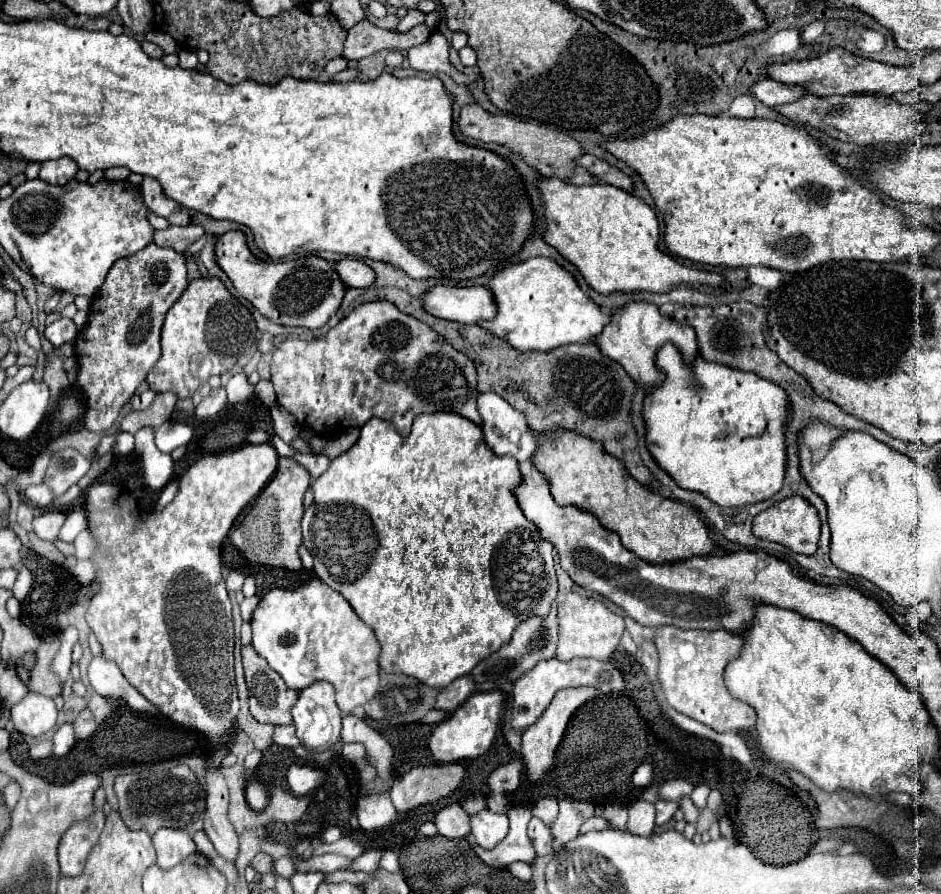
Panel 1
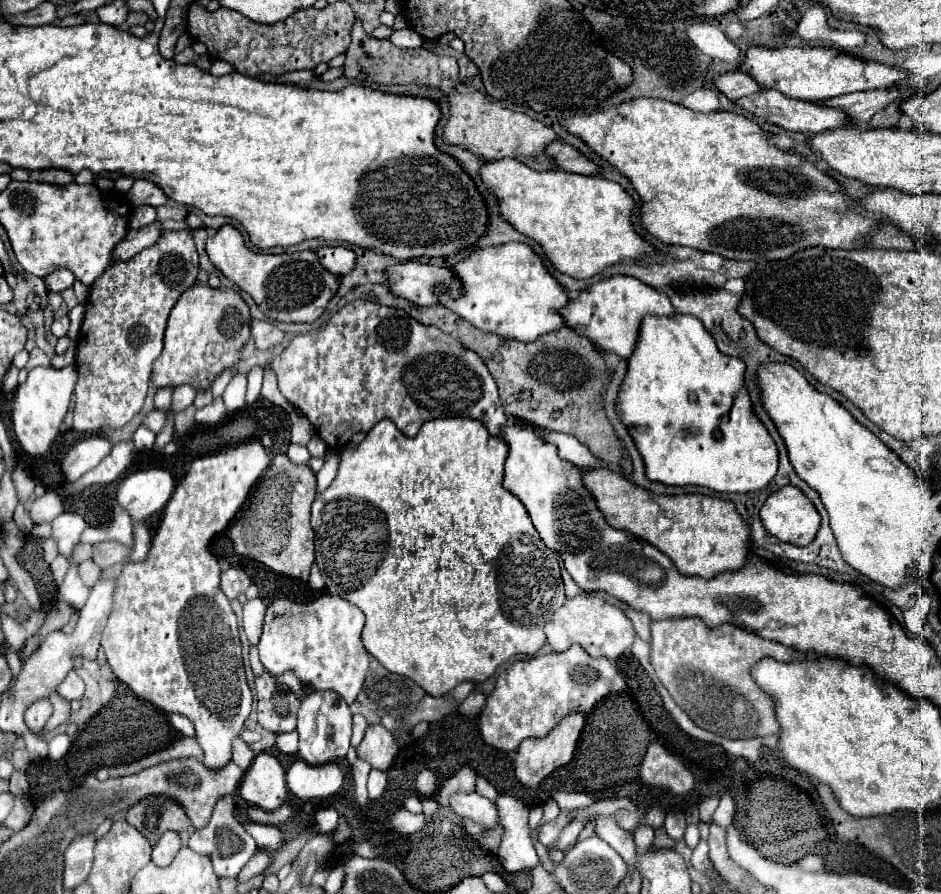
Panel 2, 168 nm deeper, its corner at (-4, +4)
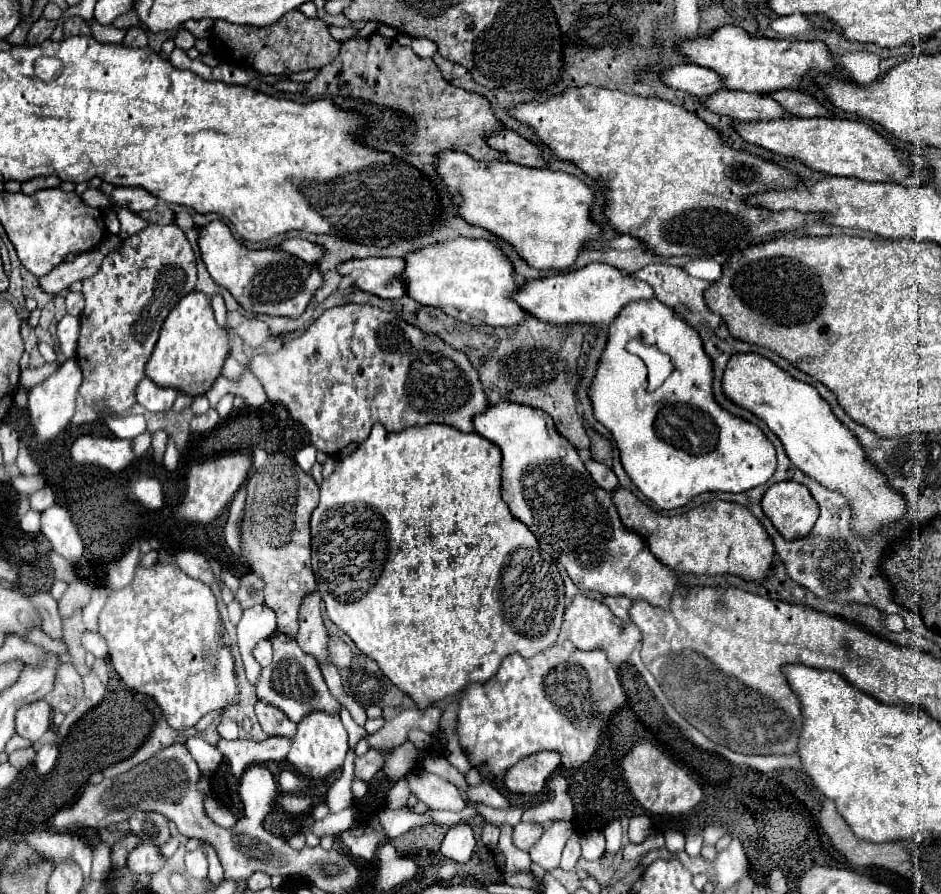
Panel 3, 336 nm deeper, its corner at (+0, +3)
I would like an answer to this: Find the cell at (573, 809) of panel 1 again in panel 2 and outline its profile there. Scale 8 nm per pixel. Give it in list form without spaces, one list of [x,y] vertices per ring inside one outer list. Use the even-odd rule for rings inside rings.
[[[560,811],[560,815],[558,815],[554,821],[546,823],[546,825],[540,829],[540,843],[542,843],[544,847],[554,845],[554,843],[558,841],[558,837],[560,837],[562,829],[564,829],[568,823],[572,823],[572,821],[574,821],[574,813],[572,813],[572,811]]]

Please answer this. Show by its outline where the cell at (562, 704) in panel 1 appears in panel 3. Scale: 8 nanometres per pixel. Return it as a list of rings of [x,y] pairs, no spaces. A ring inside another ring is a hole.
[[[540,752],[520,760],[504,776],[504,784],[514,794],[540,794],[548,776],[560,766],[556,752]]]

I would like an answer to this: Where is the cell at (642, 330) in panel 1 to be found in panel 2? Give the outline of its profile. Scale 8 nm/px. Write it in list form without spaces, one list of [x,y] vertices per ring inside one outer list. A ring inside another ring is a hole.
[[[614,275],[614,277],[594,283],[586,291],[582,291],[580,297],[572,299],[560,313],[564,315],[570,329],[574,329],[578,335],[586,335],[602,351],[620,355],[622,359],[630,359],[632,351],[636,349],[636,339],[640,335],[642,319],[646,315],[672,317],[674,307],[670,303],[668,295],[658,293],[650,285],[646,285],[634,277]]]

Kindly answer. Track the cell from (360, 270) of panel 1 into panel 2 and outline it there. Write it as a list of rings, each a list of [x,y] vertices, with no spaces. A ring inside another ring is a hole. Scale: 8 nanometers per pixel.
[[[322,247],[316,253],[320,257],[320,263],[338,277],[348,275],[348,271],[356,267],[356,255],[348,247]]]

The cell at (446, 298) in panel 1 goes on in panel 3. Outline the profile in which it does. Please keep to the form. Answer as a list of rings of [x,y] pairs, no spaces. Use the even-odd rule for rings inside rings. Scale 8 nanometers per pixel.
[[[364,258],[348,260],[336,266],[340,276],[354,274],[354,288],[384,300],[396,300],[404,296],[406,286],[398,276],[402,268],[402,258]]]

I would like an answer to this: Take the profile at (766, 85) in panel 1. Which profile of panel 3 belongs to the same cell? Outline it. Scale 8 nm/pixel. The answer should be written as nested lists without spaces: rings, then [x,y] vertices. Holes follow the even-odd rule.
[[[676,64],[666,68],[662,74],[662,82],[668,88],[676,88],[694,96],[708,96],[720,88],[720,76],[708,68],[700,68],[696,64]]]

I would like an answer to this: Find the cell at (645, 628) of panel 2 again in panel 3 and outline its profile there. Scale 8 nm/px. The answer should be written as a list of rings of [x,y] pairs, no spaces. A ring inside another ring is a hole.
[[[606,596],[602,602],[604,602],[618,618],[622,618],[624,622],[630,620],[630,616],[628,616],[628,610],[630,610],[630,606],[632,606],[632,600],[630,600],[630,598],[624,598],[624,596]]]

